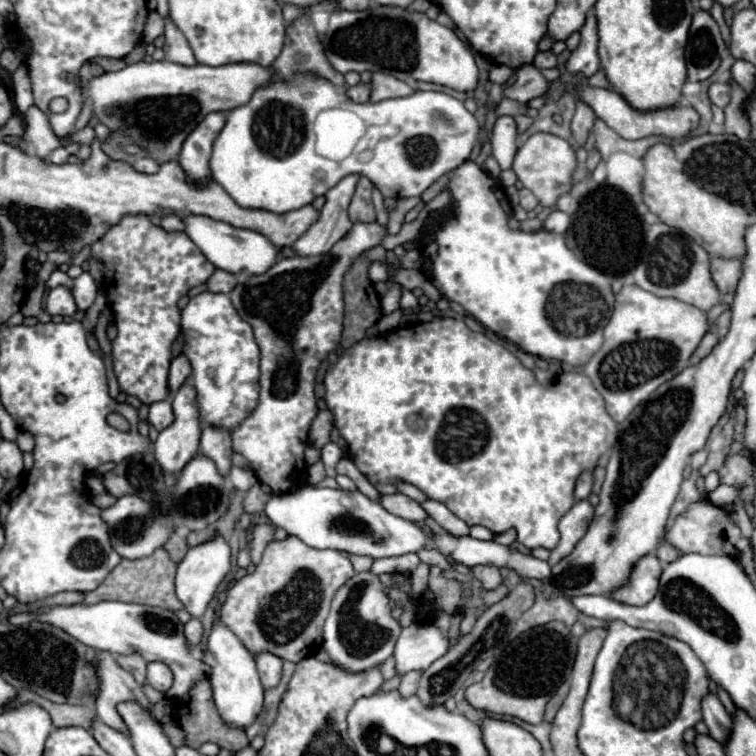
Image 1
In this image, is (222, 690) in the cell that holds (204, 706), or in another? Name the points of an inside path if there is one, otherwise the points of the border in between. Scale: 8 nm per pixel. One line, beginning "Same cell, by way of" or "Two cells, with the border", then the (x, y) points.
Two cells, with the border (207, 680), (207, 684), (212, 686), (215, 706), (223, 722), (230, 727), (245, 731)

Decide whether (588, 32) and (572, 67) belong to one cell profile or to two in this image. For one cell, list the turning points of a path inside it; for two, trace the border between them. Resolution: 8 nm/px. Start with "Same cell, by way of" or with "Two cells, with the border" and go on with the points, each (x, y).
Same cell, by way of (579, 54)

